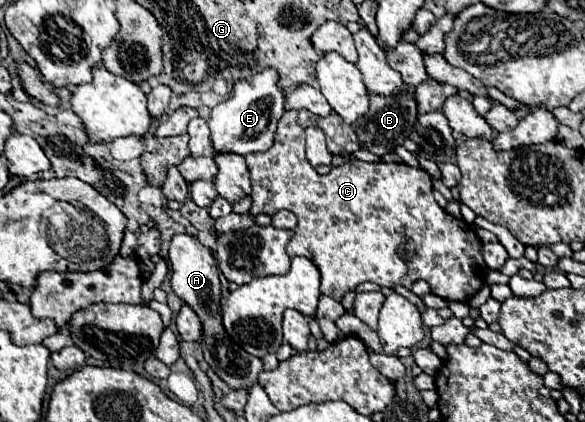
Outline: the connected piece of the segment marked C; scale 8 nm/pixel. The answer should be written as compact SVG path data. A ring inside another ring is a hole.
M295 109L283 113L275 131L273 147L265 153L251 153L245 161L253 183L253 205L249 213L273 215L281 209L295 213L297 227L287 253L303 255L317 265L321 273L319 291L323 295L341 301L347 291L353 291L363 281L373 281L381 287L401 285L411 289L415 281L425 279L431 285L431 293L447 301L469 301L485 285L487 265L481 255L481 239L465 221L451 217L435 203L427 171L405 163L365 163L349 159L347 163L335 167L329 175L319 175L305 159L305 133L303 127L297 125Z

